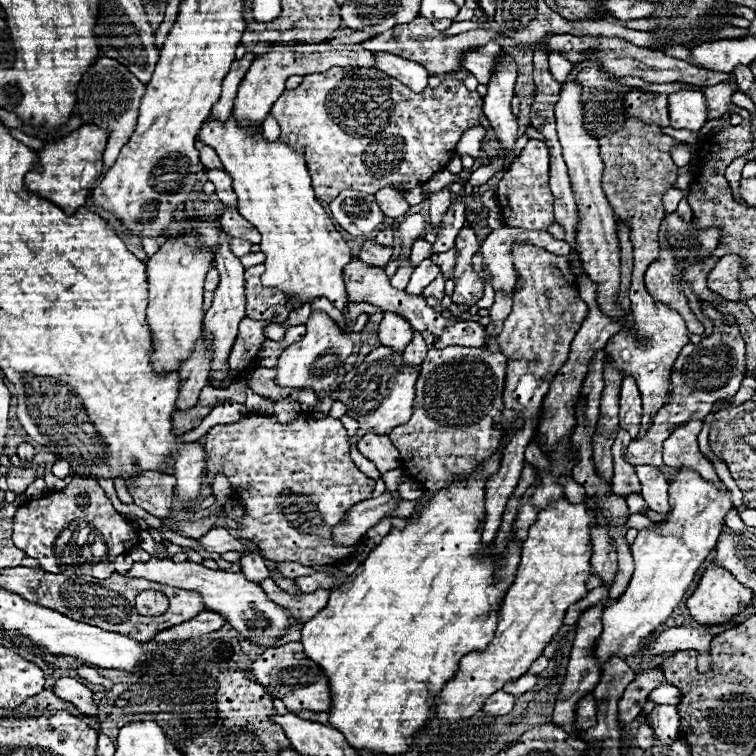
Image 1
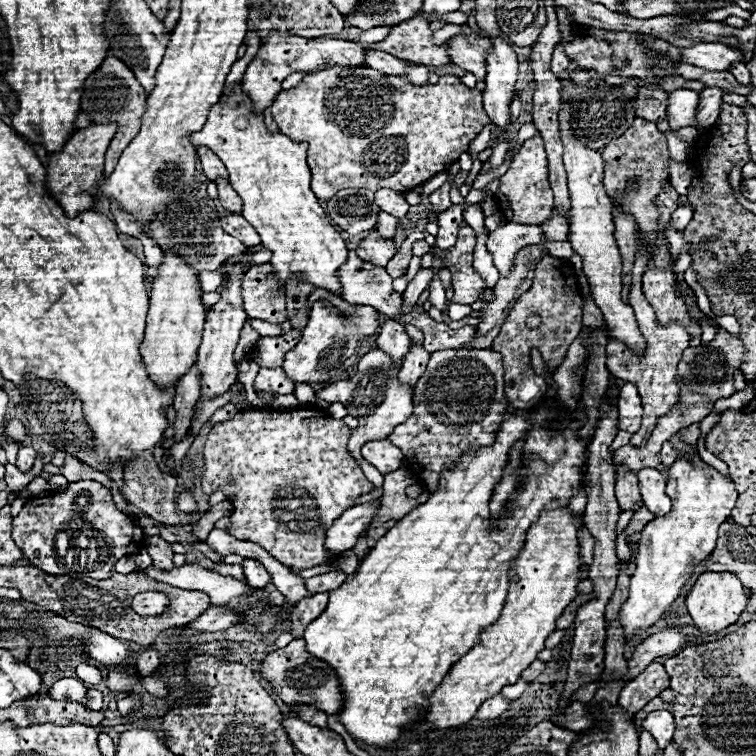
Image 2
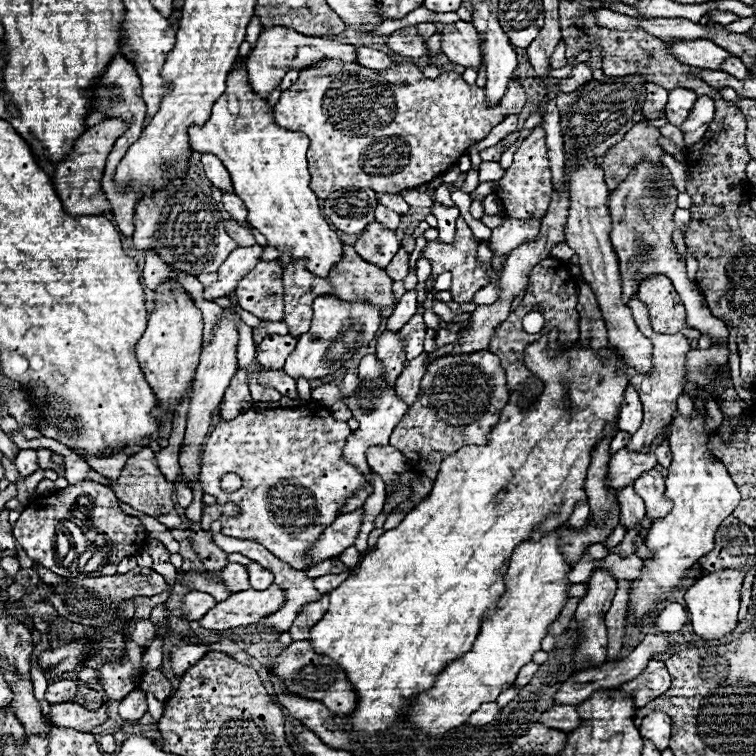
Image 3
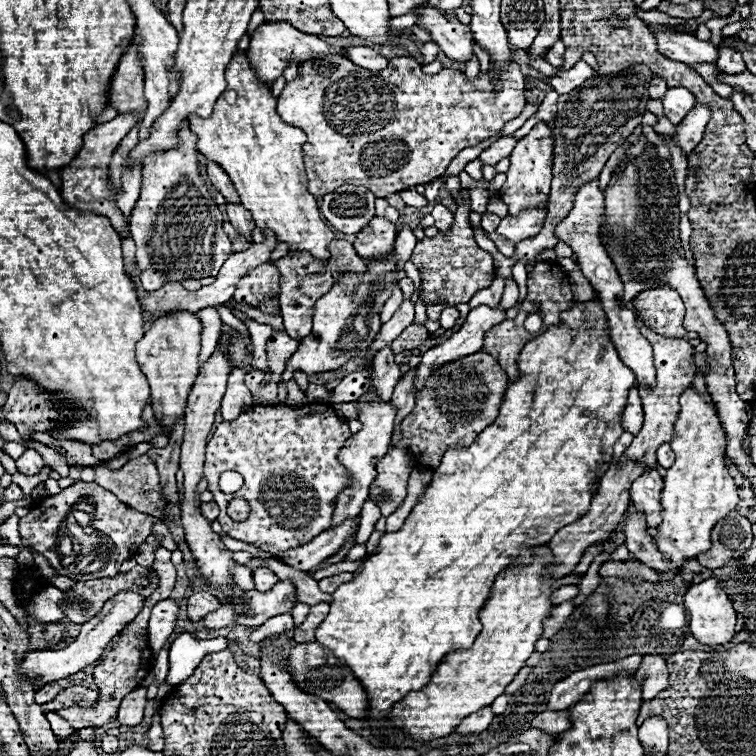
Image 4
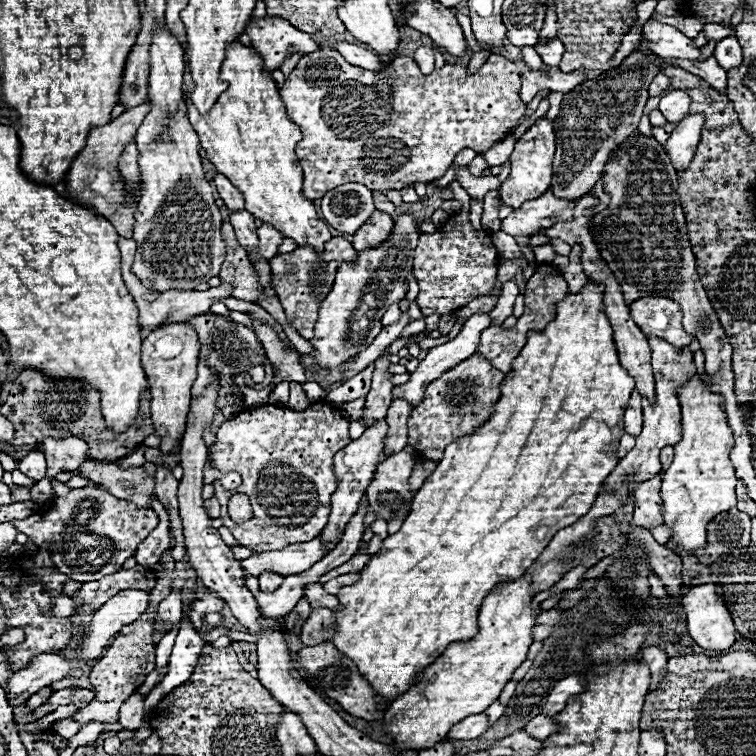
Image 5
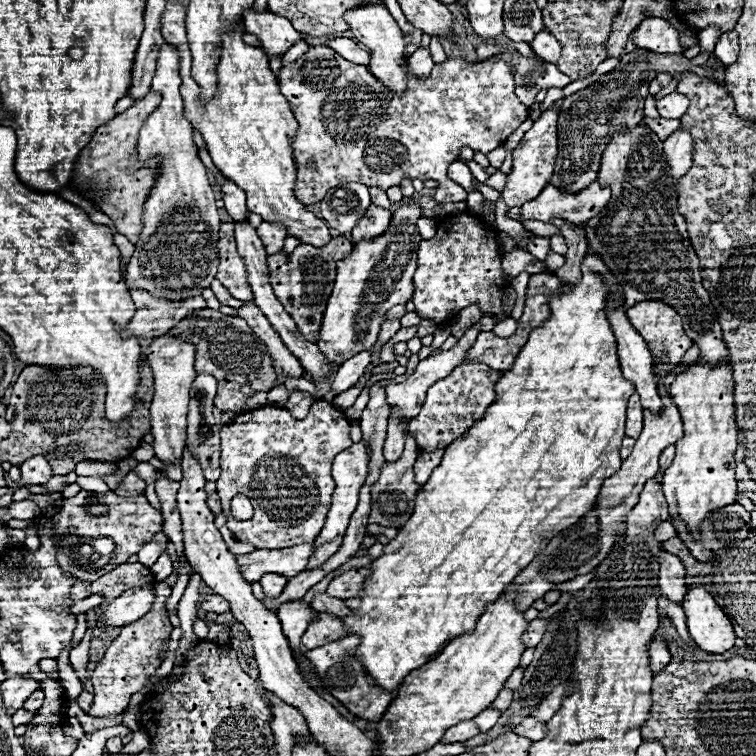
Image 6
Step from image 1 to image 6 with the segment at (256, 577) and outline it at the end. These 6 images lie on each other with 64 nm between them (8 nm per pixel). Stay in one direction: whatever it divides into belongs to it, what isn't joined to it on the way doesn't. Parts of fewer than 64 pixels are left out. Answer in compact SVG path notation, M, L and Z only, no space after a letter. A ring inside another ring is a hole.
M266 574L260 580L260 584L264 588L264 594L268 598L278 598L282 594L282 588L286 586L286 582L288 582L288 578L286 576L278 576L278 574Z

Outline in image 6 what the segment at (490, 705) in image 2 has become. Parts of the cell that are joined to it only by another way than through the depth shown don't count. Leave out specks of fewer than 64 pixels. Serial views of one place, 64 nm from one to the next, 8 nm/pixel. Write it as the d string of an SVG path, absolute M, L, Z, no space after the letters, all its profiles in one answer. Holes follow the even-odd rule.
M466 720L462 724L456 724L452 726L444 736L442 736L442 744L454 744L454 742L466 742L470 740L472 736L478 734L478 726L472 722L472 720Z

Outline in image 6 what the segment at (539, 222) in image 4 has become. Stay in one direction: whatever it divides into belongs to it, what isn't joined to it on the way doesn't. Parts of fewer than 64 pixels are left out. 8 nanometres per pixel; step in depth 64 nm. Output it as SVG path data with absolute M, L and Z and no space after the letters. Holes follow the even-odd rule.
M597 180L590 184L590 188L584 188L582 192L576 194L562 192L548 182L538 198L522 206L520 222L524 220L550 222L550 218L584 222L594 218L608 204L608 200L610 200L610 188L600 186Z

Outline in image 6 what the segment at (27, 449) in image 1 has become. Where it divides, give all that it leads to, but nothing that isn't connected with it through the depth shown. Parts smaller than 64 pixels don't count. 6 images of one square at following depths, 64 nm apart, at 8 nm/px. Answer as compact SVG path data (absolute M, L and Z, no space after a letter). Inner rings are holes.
M34 456L34 458L26 460L20 466L20 480L16 482L16 486L18 488L24 488L24 486L42 486L50 478L52 478L50 464L42 456Z

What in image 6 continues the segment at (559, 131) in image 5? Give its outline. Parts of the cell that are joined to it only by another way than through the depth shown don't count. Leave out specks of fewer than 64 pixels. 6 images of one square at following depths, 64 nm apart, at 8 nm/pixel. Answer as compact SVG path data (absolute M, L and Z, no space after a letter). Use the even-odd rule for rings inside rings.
M636 48L634 52L624 54L620 64L612 72L600 76L600 80L596 80L588 88L568 96L562 102L562 110L558 116L558 158L556 158L556 166L554 166L554 174L550 182L556 188L562 188L564 192L580 192L582 188L590 186L598 176L602 152L606 144L610 142L610 136L618 132L622 124L628 128L634 128L642 122L644 98L648 96L650 80L654 80L658 72L680 74L688 70L700 76L704 74L710 78L718 78L718 82L724 82L722 68L708 72L702 66L692 66L690 60L682 58L680 54L668 56L668 54L658 54L658 52ZM600 126L608 128L608 134L600 134Z

